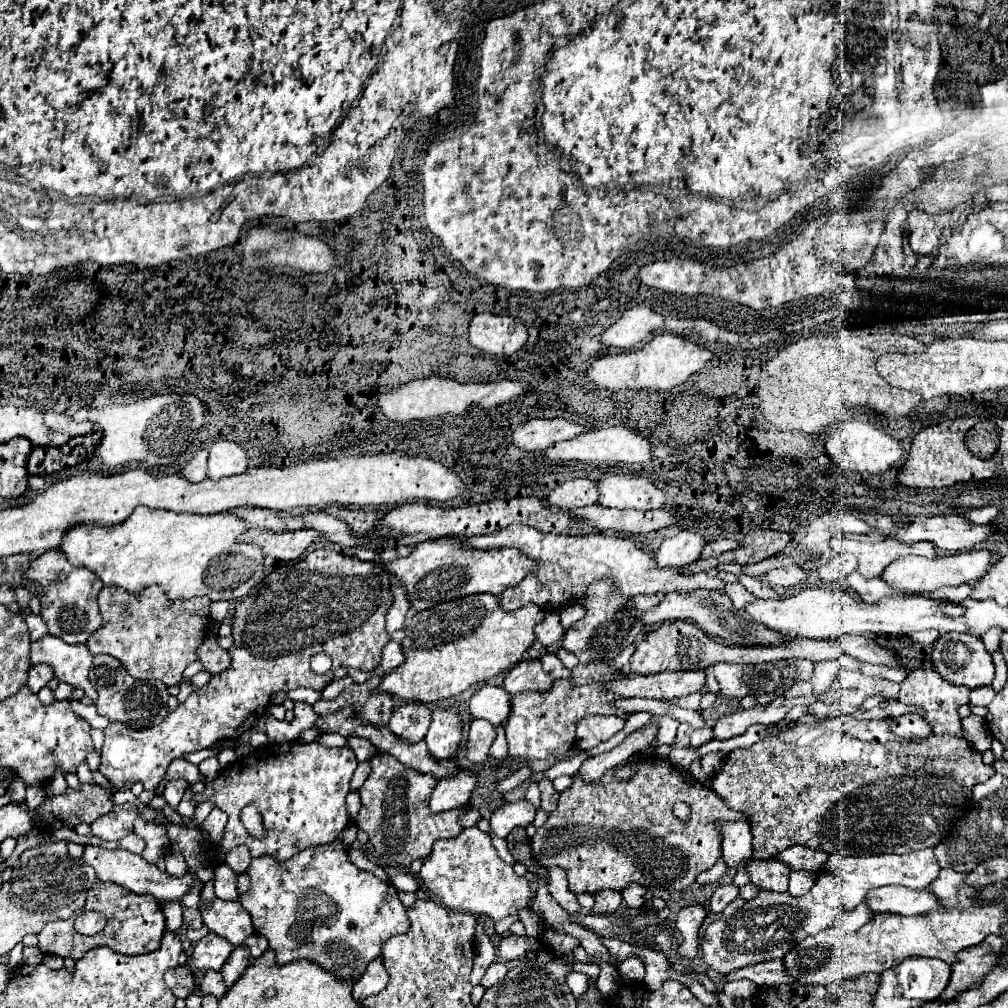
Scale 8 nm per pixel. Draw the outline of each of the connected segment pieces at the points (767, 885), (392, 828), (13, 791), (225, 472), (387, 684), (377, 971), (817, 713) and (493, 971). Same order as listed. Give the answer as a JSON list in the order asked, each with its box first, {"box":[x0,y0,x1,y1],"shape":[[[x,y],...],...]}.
[{"box":[742,860,790,892],"shape":[[[748,860],[742,862],[744,870],[750,874],[750,880],[758,890],[768,892],[786,892],[790,868],[776,860]]]},{"box":[356,754,462,870],"shape":[[[382,754],[380,758],[370,760],[372,770],[360,788],[362,808],[356,818],[356,826],[364,830],[374,846],[376,854],[384,864],[396,870],[408,868],[414,860],[422,860],[430,854],[432,844],[440,838],[454,838],[462,832],[458,826],[458,816],[462,810],[448,810],[432,814],[428,810],[428,798],[436,786],[436,778],[428,774],[418,774],[402,766],[396,758]]]},{"box":[7,778,26,804],"shape":[[[13,778],[7,788],[7,792],[10,794],[11,802],[22,804],[26,796],[26,786],[20,778]]]},{"box":[206,442,248,480],"shape":[[[216,442],[210,448],[206,476],[210,480],[218,480],[224,476],[242,474],[248,468],[246,452],[236,442]]]},{"box":[380,594,546,704],"shape":[[[492,594],[464,596],[418,612],[404,626],[404,662],[380,680],[380,690],[406,702],[436,704],[448,700],[476,682],[490,680],[516,666],[536,640],[534,626],[540,624],[544,616],[546,612],[534,604],[504,612]]]},{"box":[352,958,388,1004],"shape":[[[376,958],[368,964],[364,976],[354,984],[352,988],[352,996],[358,1004],[364,1002],[364,998],[372,996],[372,994],[380,994],[388,984],[388,974],[384,972],[384,966],[382,966],[382,960]]]},{"box":[808,702,834,718],"shape":[[[816,702],[816,704],[812,704],[812,706],[808,706],[808,714],[810,716],[814,716],[814,718],[832,718],[834,716],[834,708],[830,708],[830,706],[826,706],[826,704],[822,704],[822,702]]]},{"box":[482,962,506,988],"shape":[[[494,962],[494,964],[490,964],[488,966],[488,970],[486,970],[486,974],[484,974],[484,978],[482,978],[482,986],[484,988],[490,988],[490,986],[494,986],[496,982],[500,982],[504,976],[506,976],[506,966],[502,964],[502,962]]]}]

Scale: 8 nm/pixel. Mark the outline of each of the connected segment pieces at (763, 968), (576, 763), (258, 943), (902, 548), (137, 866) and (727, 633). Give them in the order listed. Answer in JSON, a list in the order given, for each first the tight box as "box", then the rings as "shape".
[{"box":[726,960,792,986],"shape":[[[770,960],[740,970],[732,970],[730,974],[726,974],[726,980],[740,980],[740,978],[748,978],[758,986],[778,986],[784,982],[792,982],[792,978],[784,974],[782,960]]]},{"box":[546,752,588,780],"shape":[[[578,752],[572,760],[564,760],[564,762],[556,764],[554,768],[548,768],[548,770],[546,770],[546,776],[548,776],[550,780],[554,780],[556,776],[562,776],[562,774],[570,774],[570,776],[574,776],[574,774],[578,772],[580,764],[582,764],[586,758],[588,758],[588,752]]]},{"box":[250,934,268,958],"shape":[[[252,934],[250,936],[250,954],[254,958],[258,958],[264,950],[268,950],[268,940],[264,936],[260,936],[260,934]]]},{"box":[856,542,936,578],"shape":[[[862,542],[858,546],[856,558],[858,558],[858,572],[866,578],[878,578],[884,572],[884,566],[890,566],[892,560],[900,556],[936,556],[936,550],[930,542],[918,542],[918,544],[898,544],[898,542]]]},{"box":[82,844,194,902],"shape":[[[86,844],[86,846],[84,846],[84,852],[82,852],[82,860],[84,860],[88,866],[94,868],[98,880],[126,886],[128,890],[138,892],[138,894],[150,894],[150,896],[154,896],[154,898],[160,900],[160,902],[168,902],[168,900],[178,900],[178,898],[182,898],[182,896],[188,892],[188,888],[190,888],[190,884],[192,884],[192,880],[194,880],[192,874],[186,874],[184,878],[174,878],[174,876],[158,870],[156,866],[150,866],[148,862],[144,862],[142,856],[136,856],[136,854],[126,852],[126,850],[120,850],[120,848],[116,848],[116,850],[106,850],[106,848],[98,848],[98,846]]]},{"box":[638,590,792,646],"shape":[[[692,590],[692,594],[666,594],[658,606],[638,616],[642,624],[658,624],[658,622],[674,622],[674,620],[692,620],[704,634],[710,638],[722,638],[724,642],[736,644],[736,646],[754,646],[754,644],[780,644],[784,640],[790,640],[792,636],[776,634],[774,630],[762,626],[760,622],[752,620],[744,610],[736,610],[734,604],[726,594],[712,592],[712,590]]]}]

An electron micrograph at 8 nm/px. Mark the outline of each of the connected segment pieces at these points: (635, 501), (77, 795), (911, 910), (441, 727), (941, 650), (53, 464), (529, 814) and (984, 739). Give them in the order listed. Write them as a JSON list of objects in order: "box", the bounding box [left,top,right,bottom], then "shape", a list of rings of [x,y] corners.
[{"box":[598,474,664,510],"shape":[[[636,474],[608,476],[598,482],[598,504],[618,510],[656,510],[664,506],[664,494],[646,478]]]},{"box":[40,784,112,830],"shape":[[[82,784],[82,788],[76,790],[66,790],[60,796],[46,798],[44,804],[40,806],[40,816],[42,816],[42,828],[46,830],[58,830],[62,826],[74,828],[80,822],[92,824],[96,818],[112,810],[110,802],[112,792],[104,790],[100,786],[90,786]]]},{"box":[866,886,940,916],"shape":[[[882,886],[868,894],[866,904],[874,912],[890,912],[900,916],[926,914],[940,910],[940,900],[930,890],[908,890],[904,886]]]},{"box":[424,708,462,760],"shape":[[[436,708],[432,712],[432,722],[424,738],[432,758],[450,760],[458,752],[462,736],[462,724],[456,708]]]},{"box":[932,632,994,688],"shape":[[[948,632],[942,634],[932,648],[932,666],[934,670],[940,672],[940,676],[954,684],[954,686],[968,686],[968,688],[978,688],[992,684],[994,678],[994,664],[990,654],[986,652],[984,644],[980,638],[972,634],[958,634],[958,632]]]},{"box":[26,432,100,476],"shape":[[[92,432],[86,436],[72,438],[70,442],[66,442],[64,446],[58,446],[58,448],[54,448],[54,446],[34,448],[32,454],[28,456],[28,464],[26,464],[28,474],[46,476],[46,474],[58,472],[62,468],[86,462],[86,460],[90,460],[98,442],[100,442],[100,434],[96,436]]]},{"box":[490,798,536,838],"shape":[[[524,798],[518,802],[510,802],[490,816],[490,832],[498,838],[506,838],[508,832],[516,826],[528,826],[534,820],[536,808]]]},{"box":[961,716,992,752],"shape":[[[970,716],[970,718],[961,719],[961,726],[964,738],[970,742],[974,750],[984,752],[990,748],[992,734],[984,718]]]}]

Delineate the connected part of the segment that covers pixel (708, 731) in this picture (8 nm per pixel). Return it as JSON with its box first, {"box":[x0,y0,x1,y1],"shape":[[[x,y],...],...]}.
{"box":[691,726,714,746],"shape":[[[705,726],[704,728],[699,728],[692,732],[691,743],[693,746],[700,746],[713,739],[714,739],[713,729],[708,726]]]}

